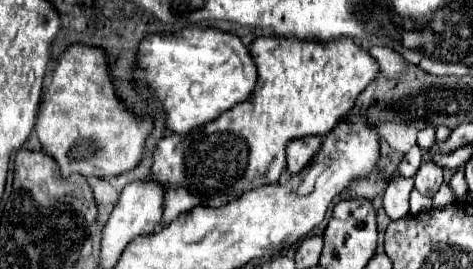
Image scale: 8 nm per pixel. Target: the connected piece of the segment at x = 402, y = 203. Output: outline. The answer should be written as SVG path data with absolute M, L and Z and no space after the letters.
M393 178L383 194L383 208L391 220L399 220L409 214L409 196L413 192L413 178Z

